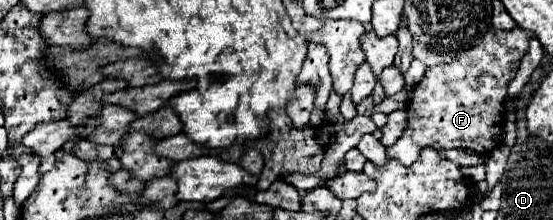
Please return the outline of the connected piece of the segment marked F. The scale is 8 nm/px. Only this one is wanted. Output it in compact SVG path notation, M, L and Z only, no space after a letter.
M491 28L481 38L481 44L473 46L465 54L459 54L453 62L427 68L423 80L415 86L409 108L407 128L401 138L387 148L389 158L409 166L419 158L421 148L469 148L477 154L489 154L501 144L503 100L507 96L507 82L515 76L521 56L529 48L529 38L535 34L523 28L509 32Z

